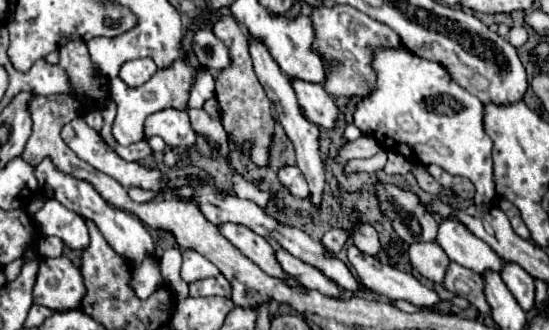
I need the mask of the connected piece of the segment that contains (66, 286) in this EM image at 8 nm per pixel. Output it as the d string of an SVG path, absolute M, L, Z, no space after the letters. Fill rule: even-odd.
M66 257L42 259L34 285L34 303L52 311L78 309L86 285L80 269Z

